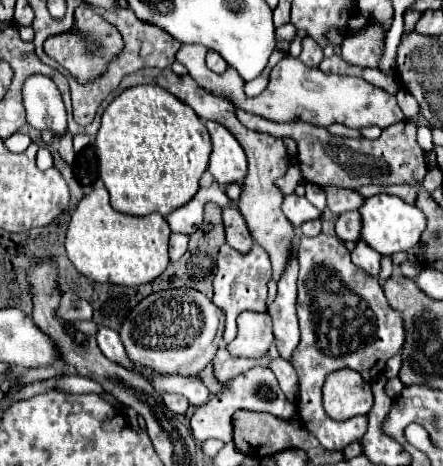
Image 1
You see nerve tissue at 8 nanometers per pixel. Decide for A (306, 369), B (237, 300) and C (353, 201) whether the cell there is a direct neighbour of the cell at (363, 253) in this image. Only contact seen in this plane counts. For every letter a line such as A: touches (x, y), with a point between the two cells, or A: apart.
A: touches (360, 268)
B: apart
C: apart

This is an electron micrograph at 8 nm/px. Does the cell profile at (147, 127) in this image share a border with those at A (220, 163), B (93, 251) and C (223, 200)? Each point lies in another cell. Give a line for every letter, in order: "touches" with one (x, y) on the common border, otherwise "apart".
A: touches (210, 143)
B: touches (121, 211)
C: touches (184, 204)

